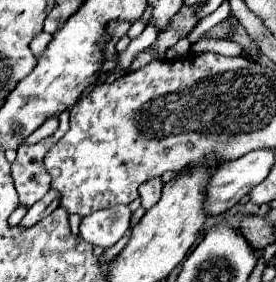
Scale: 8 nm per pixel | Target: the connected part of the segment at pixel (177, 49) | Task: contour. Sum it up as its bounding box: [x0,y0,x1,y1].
[167,38,191,60]

